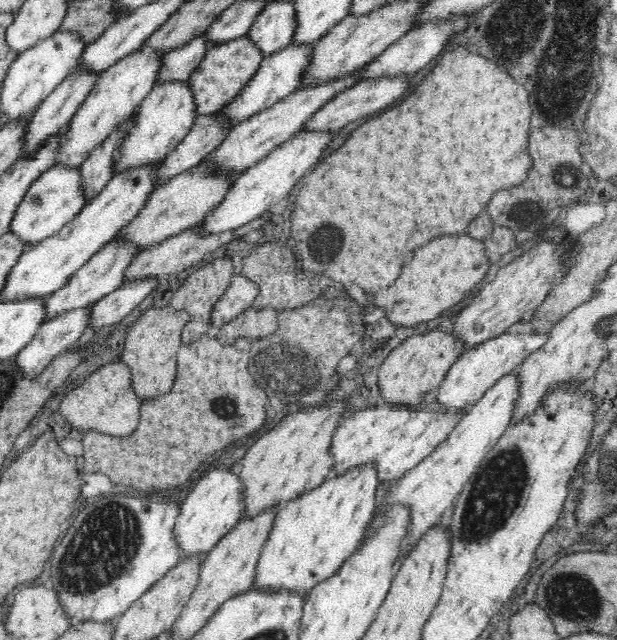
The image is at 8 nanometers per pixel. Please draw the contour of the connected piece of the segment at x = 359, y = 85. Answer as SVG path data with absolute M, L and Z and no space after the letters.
M407 75L394 78L372 78L371 81L360 80L347 89L337 92L328 102L325 102L320 110L317 110L301 127L299 135L304 133L330 133L335 134L344 128L348 122L359 121L363 117L378 113L379 110L386 109L402 99L407 94L408 80Z

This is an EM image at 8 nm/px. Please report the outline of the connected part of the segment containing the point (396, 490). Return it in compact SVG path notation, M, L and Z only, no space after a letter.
M519 368L497 379L484 396L471 406L455 429L448 434L448 438L440 442L421 463L394 482L394 488L390 490L386 502L410 504L411 507L411 526L407 538L404 538L398 563L413 549L424 531L435 527L444 518L444 514L450 513L457 495L462 492L482 459L498 444L500 437L512 423L512 413L518 405L522 389L522 379L519 378L518 371Z

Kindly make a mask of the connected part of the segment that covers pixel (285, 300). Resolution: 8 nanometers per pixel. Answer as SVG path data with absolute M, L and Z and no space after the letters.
M270 241L254 248L242 262L242 272L238 274L252 280L259 287L259 294L254 298L251 307L254 309L274 309L282 312L284 309L301 307L322 293L317 279L312 275L301 273L297 275L295 263L298 260L297 251L283 245L283 241Z

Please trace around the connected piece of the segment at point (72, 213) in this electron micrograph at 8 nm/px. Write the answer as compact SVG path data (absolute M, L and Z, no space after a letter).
M56 165L45 170L28 187L22 202L10 221L9 232L21 239L30 247L45 238L54 236L64 225L67 225L88 202L84 198L83 178L79 169L57 168Z

